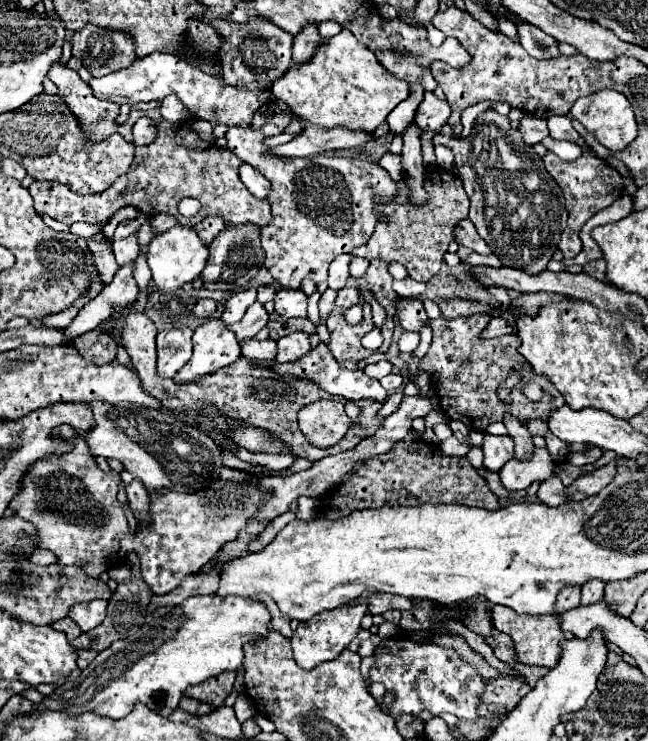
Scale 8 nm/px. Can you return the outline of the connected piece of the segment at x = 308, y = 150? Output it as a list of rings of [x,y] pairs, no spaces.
[[[309,124],[299,136],[295,136],[287,144],[279,144],[269,148],[273,156],[279,158],[295,158],[295,156],[315,156],[319,152],[327,150],[339,150],[339,148],[355,148],[369,142],[373,136],[363,130],[351,130],[347,126],[335,126],[335,128],[321,128],[315,124]]]

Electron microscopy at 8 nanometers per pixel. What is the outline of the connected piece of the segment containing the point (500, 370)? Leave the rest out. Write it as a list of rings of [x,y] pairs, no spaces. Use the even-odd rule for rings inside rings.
[[[473,314],[469,318],[459,316],[453,320],[437,318],[431,322],[433,342],[423,362],[419,364],[419,370],[431,374],[431,380],[439,392],[443,412],[453,420],[461,420],[461,418],[471,422],[479,420],[479,424],[467,424],[467,426],[473,426],[481,432],[487,428],[487,424],[501,420],[503,412],[513,414],[521,422],[529,418],[547,420],[551,410],[565,404],[565,398],[557,392],[546,376],[534,374],[530,364],[525,362],[525,358],[518,352],[521,341],[516,334],[481,340],[479,332],[487,326],[487,322],[489,322],[487,314]],[[465,360],[469,360],[469,366],[463,366]],[[511,368],[517,368],[525,382],[521,382],[517,388],[511,390],[511,402],[503,402],[497,397],[497,388],[503,384],[503,380],[506,380]],[[529,380],[540,385],[543,390],[543,397],[539,402],[529,402],[521,392],[521,388]]]

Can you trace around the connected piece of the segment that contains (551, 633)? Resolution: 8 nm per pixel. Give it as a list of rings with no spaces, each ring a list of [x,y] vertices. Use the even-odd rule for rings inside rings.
[[[493,606],[493,624],[499,632],[505,632],[513,638],[517,658],[523,664],[535,664],[535,666],[549,666],[555,668],[561,658],[561,642],[571,640],[573,634],[561,630],[559,620],[555,616],[529,616],[529,614],[517,614],[515,610],[507,606]]]

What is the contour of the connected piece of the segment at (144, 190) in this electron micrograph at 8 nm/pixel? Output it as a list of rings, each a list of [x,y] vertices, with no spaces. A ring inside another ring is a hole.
[[[157,114],[157,124],[163,124],[159,138],[151,144],[141,146],[141,156],[135,156],[125,178],[119,178],[111,188],[94,196],[79,196],[69,186],[59,182],[39,182],[35,180],[29,186],[29,192],[35,200],[35,210],[39,214],[49,214],[51,218],[71,226],[73,222],[91,222],[99,224],[111,218],[123,206],[135,206],[141,212],[155,216],[159,212],[171,212],[179,224],[195,226],[195,222],[205,216],[221,216],[231,226],[255,224],[263,228],[271,222],[271,206],[267,200],[255,198],[241,182],[239,168],[243,164],[229,148],[219,148],[211,142],[203,142],[189,124],[169,124],[163,122]],[[191,196],[201,202],[199,214],[193,218],[183,218],[177,212],[181,198]]]

